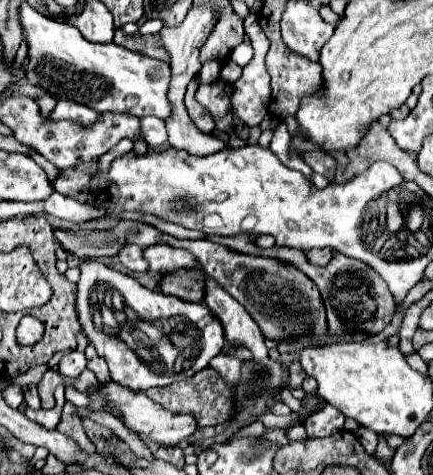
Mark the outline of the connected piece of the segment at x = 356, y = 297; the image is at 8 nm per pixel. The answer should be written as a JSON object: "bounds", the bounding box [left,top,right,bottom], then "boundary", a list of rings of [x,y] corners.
{"bounds":[206,233,396,335],"boundary":[[[241,233],[233,237],[207,235],[206,239],[224,245],[236,252],[265,257],[278,257],[286,263],[292,263],[294,267],[298,267],[300,271],[304,271],[320,289],[324,307],[326,307],[326,315],[328,315],[328,331],[334,335],[350,335],[354,331],[370,331],[370,333],[378,333],[382,331],[394,317],[396,305],[392,299],[390,289],[386,287],[386,281],[382,281],[382,277],[366,263],[358,261],[358,259],[350,259],[342,253],[336,253],[334,259],[326,265],[326,267],[314,267],[308,263],[306,255],[302,251],[288,247],[278,247],[274,245],[268,249],[261,249],[253,245],[248,234]]]}

